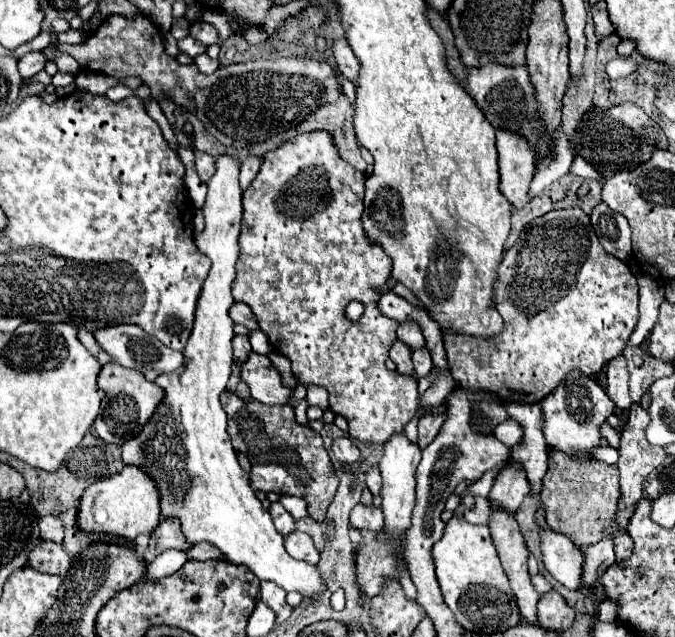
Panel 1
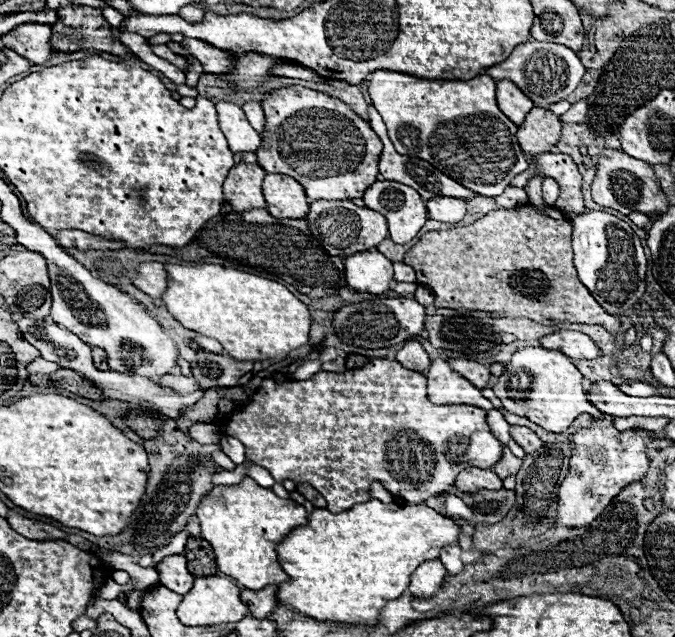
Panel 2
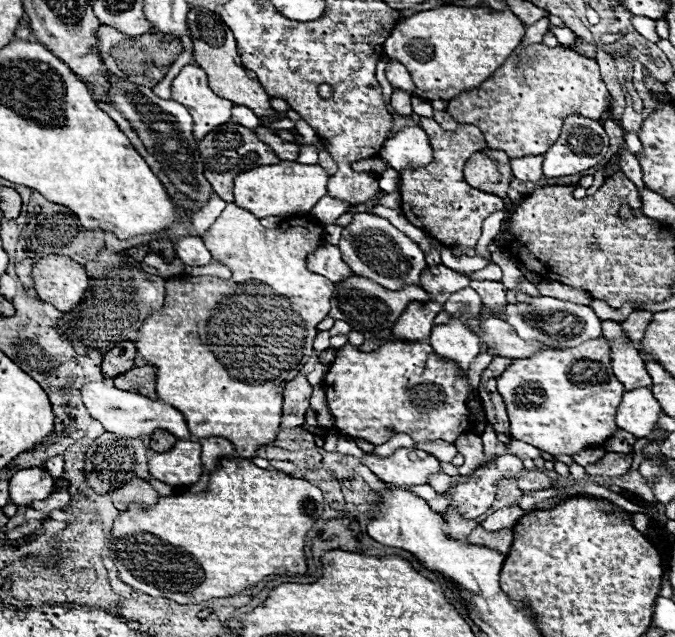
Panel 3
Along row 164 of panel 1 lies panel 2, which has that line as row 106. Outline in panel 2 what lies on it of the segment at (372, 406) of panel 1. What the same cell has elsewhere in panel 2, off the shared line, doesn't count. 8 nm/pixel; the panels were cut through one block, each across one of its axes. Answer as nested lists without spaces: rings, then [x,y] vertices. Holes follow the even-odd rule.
[[[286,86],[276,88],[264,94],[260,102],[264,110],[264,132],[262,132],[262,146],[258,148],[258,164],[272,174],[286,174],[298,180],[306,196],[310,200],[352,200],[362,198],[366,188],[376,182],[378,176],[378,160],[382,154],[382,140],[364,122],[348,104],[342,100],[316,92],[304,86]]]

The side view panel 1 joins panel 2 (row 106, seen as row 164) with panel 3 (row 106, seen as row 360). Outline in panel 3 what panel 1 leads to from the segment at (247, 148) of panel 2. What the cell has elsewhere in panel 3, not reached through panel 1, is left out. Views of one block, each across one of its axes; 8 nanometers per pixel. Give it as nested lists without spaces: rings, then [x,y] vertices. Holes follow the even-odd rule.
[[[186,64],[172,80],[172,98],[188,108],[194,120],[194,138],[202,140],[206,132],[230,122],[230,100],[216,96],[208,86],[208,76],[200,66]]]

